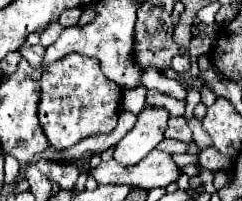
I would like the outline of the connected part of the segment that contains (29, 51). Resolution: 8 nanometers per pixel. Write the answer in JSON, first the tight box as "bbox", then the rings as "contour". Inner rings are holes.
{"bbox":[19,42,43,66],"contour":[[[23,42],[23,46],[19,46],[19,52],[25,56],[27,62],[33,62],[33,66],[39,66],[43,60],[43,46],[29,46],[27,42]]]}

